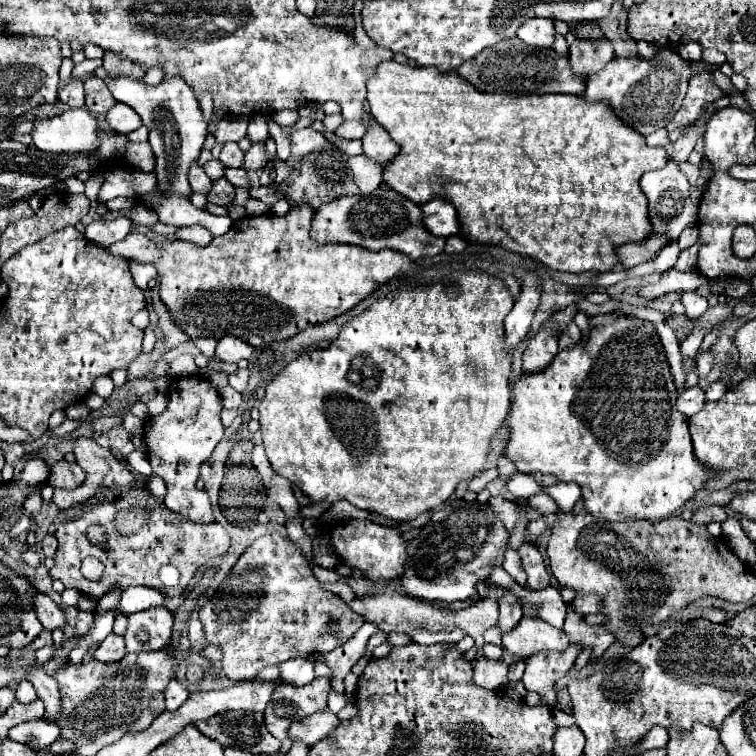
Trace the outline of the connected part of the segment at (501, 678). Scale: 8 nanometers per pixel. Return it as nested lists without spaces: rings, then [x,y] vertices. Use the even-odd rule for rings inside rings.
[[[482,652],[476,654],[476,666],[474,666],[474,684],[482,688],[504,688],[508,684],[508,664],[502,660],[489,660],[482,656]]]

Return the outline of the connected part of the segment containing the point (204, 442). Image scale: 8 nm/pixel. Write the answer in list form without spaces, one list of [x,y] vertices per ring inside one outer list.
[[[186,376],[172,380],[168,392],[168,408],[154,418],[148,418],[144,424],[146,452],[152,464],[152,472],[158,474],[166,484],[164,504],[168,510],[188,516],[196,522],[212,522],[212,510],[204,510],[206,492],[196,488],[200,476],[200,466],[210,458],[216,444],[224,436],[224,426],[220,422],[220,396],[218,390],[202,376]]]

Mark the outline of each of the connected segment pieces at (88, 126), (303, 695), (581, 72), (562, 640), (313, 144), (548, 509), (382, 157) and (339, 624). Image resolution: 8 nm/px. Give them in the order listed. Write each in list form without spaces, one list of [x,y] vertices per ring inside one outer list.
[[[66,110],[54,118],[32,118],[34,146],[44,152],[90,152],[98,144],[96,118],[84,110]]]
[[[314,678],[308,686],[302,688],[280,684],[272,692],[272,698],[264,710],[264,722],[268,732],[274,738],[284,740],[286,730],[290,728],[292,722],[326,708],[328,690],[330,690],[328,678]]]
[[[576,38],[570,44],[570,64],[578,76],[592,76],[602,70],[614,58],[614,48],[608,38],[582,40]]]
[[[522,616],[512,630],[502,634],[502,644],[510,654],[528,658],[542,650],[562,652],[568,646],[568,636],[538,616]]]
[[[310,126],[296,130],[290,138],[292,156],[296,156],[296,158],[302,158],[302,156],[306,156],[308,152],[314,152],[314,150],[322,150],[322,148],[326,148],[326,144],[328,144],[328,140],[324,138],[324,134],[316,132]]]
[[[544,492],[530,496],[530,498],[528,498],[528,506],[534,508],[534,510],[538,510],[540,514],[554,514],[554,512],[558,510],[556,502],[554,502],[548,494],[544,494]]]
[[[364,110],[362,114],[362,122],[366,124],[366,134],[362,138],[362,144],[364,144],[364,154],[368,158],[372,158],[374,162],[378,164],[386,164],[390,162],[396,152],[400,150],[400,146],[390,138],[390,134],[370,116],[368,110]]]
[[[268,534],[258,538],[240,556],[214,598],[200,608],[200,622],[204,624],[208,644],[222,646],[222,672],[234,684],[242,684],[254,680],[266,666],[280,666],[292,658],[306,658],[316,652],[336,650],[358,632],[358,628],[364,624],[364,618],[352,612],[352,608],[348,608],[338,594],[324,588],[292,540],[286,540],[280,534]]]

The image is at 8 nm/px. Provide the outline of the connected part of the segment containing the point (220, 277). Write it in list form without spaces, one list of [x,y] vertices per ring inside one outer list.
[[[300,204],[292,206],[286,216],[246,216],[234,222],[224,236],[214,238],[204,248],[182,240],[166,240],[162,244],[154,244],[144,234],[130,232],[122,242],[112,244],[108,250],[130,260],[150,262],[156,266],[160,276],[158,296],[170,312],[172,320],[188,334],[190,340],[220,340],[220,336],[236,336],[250,346],[260,348],[274,340],[286,340],[308,326],[322,324],[342,312],[348,312],[364,296],[372,294],[378,284],[384,284],[398,274],[416,274],[416,266],[410,262],[410,258],[400,252],[390,252],[388,248],[380,252],[368,252],[368,248],[356,248],[350,244],[316,244],[310,238],[314,212],[316,210],[310,204]]]

